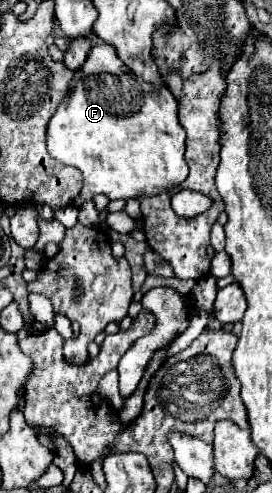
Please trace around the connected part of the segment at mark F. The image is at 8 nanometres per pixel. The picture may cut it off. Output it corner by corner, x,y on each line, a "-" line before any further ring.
99,44
99,46
91,48
83,68
75,72
75,76
71,80
71,94
69,94
67,102
57,108
57,112
53,114
53,118
49,122
49,128
47,128
47,150
61,164
75,166
75,168
79,168
83,172
85,186
83,186
81,194
75,200
77,206
81,206
83,202
91,200
95,194
105,194
109,200
129,200
129,198
141,198
141,196
157,196
161,192
171,190
173,186
181,184
187,178
187,174
189,174
189,168
187,168
187,162
185,162
185,156
183,156
185,154
185,130
183,130
183,126
179,124
179,118
177,118
177,100
173,98
173,94
169,92
169,88
165,84
149,84
145,80
139,80
131,72
127,72
125,64
119,60
115,48
111,48
109,44

